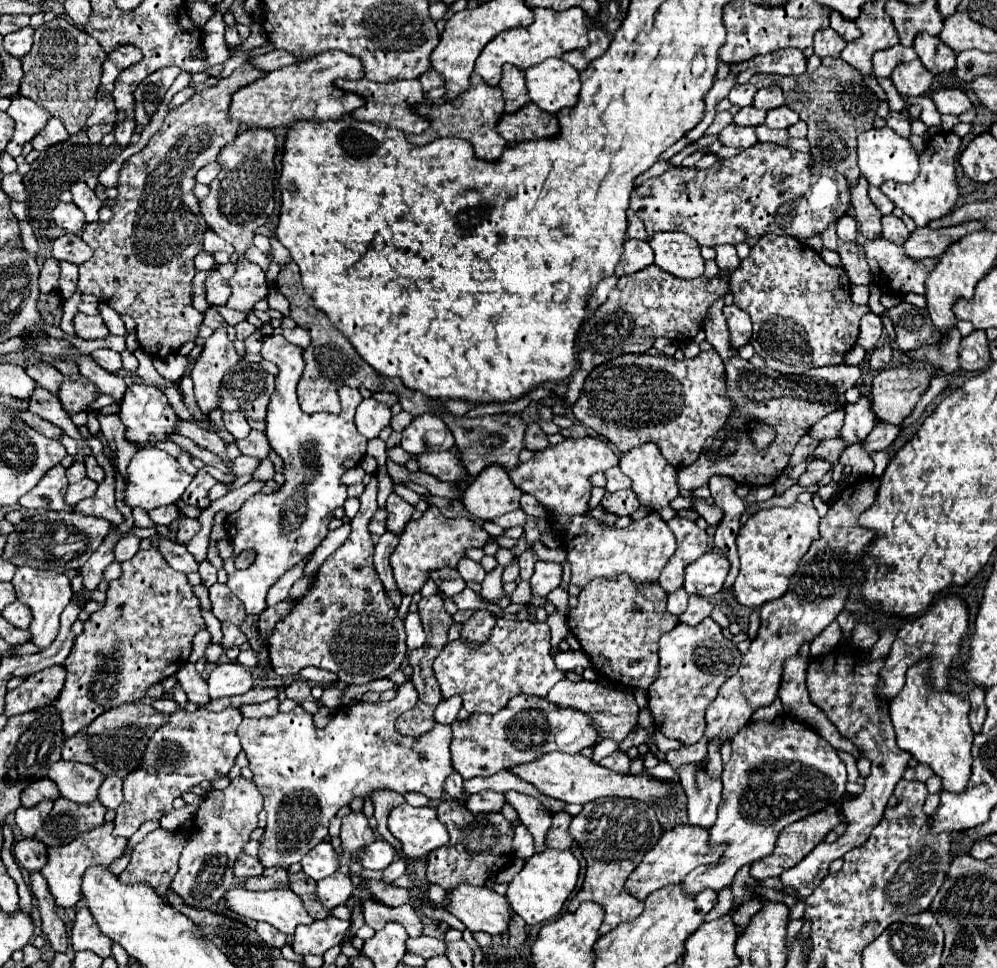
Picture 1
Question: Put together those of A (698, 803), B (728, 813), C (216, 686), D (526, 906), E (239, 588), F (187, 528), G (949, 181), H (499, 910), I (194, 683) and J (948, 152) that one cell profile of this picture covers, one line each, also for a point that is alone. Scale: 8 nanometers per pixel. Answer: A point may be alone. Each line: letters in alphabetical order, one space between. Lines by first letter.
A
B
C
D
E
F
G J
H
I

